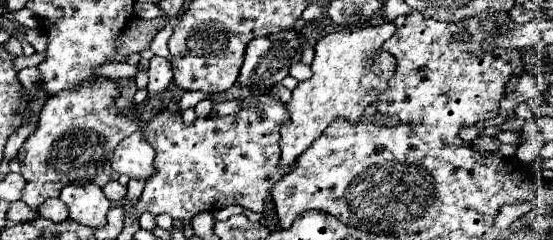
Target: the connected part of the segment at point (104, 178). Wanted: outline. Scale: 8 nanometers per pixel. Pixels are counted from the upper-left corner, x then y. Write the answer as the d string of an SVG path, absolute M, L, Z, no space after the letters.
M98 81L86 83L78 91L60 91L44 103L36 131L26 139L18 153L20 174L26 179L21 200L33 211L38 213L40 203L58 197L68 183L92 181L98 187L104 187L108 181L120 177L110 165L110 155L124 137L138 131L138 123L118 115L114 95L116 87L112 81Z

